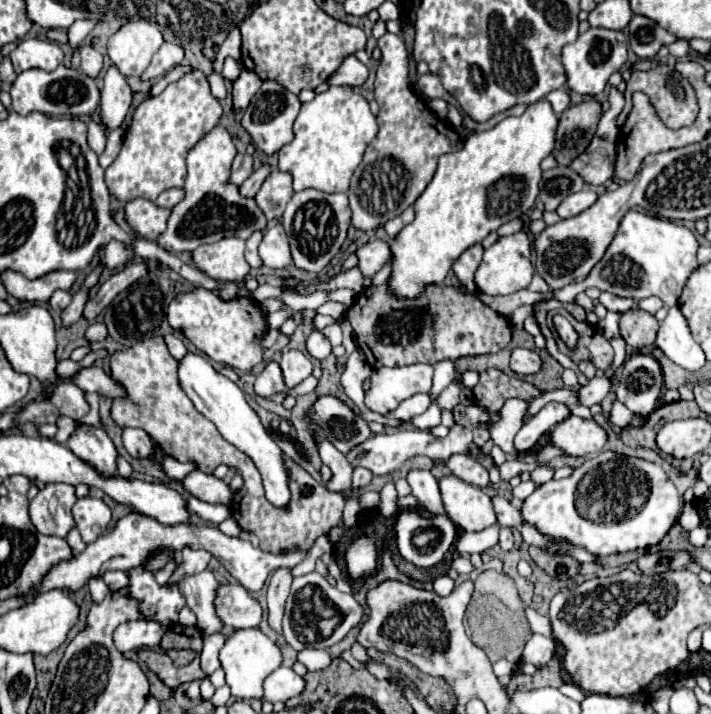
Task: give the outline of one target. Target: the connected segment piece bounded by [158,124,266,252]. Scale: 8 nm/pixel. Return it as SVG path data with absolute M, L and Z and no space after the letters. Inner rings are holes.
M214 126L204 138L200 138L188 152L188 176L186 176L186 198L172 208L168 228L160 236L158 246L164 250L196 250L204 244L214 244L228 236L242 240L250 238L254 230L266 228L266 218L252 198L242 198L238 188L228 184L228 168L236 156L234 142L224 126Z

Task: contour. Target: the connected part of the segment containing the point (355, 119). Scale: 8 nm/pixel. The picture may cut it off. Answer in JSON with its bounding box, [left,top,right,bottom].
[278,86,378,192]

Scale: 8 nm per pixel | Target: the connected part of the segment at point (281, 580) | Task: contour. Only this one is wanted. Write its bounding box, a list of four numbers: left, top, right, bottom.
[268,568,292,634]

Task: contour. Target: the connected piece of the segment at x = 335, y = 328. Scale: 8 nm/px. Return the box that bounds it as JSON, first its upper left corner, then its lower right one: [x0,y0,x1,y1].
[322,322,342,346]

